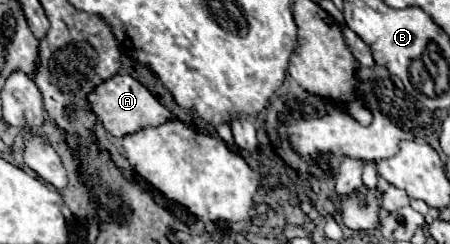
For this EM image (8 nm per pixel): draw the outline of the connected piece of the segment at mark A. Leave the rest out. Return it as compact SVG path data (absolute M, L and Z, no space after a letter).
M127 73L113 75L111 79L107 79L107 83L95 87L95 91L87 95L87 99L91 99L91 111L95 111L99 125L105 127L111 137L125 137L147 127L157 127L171 119L171 111L165 109L137 79Z

